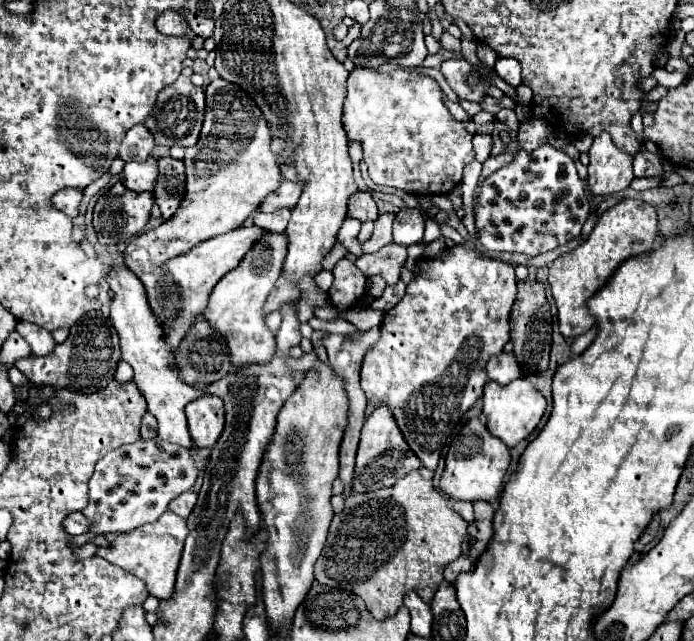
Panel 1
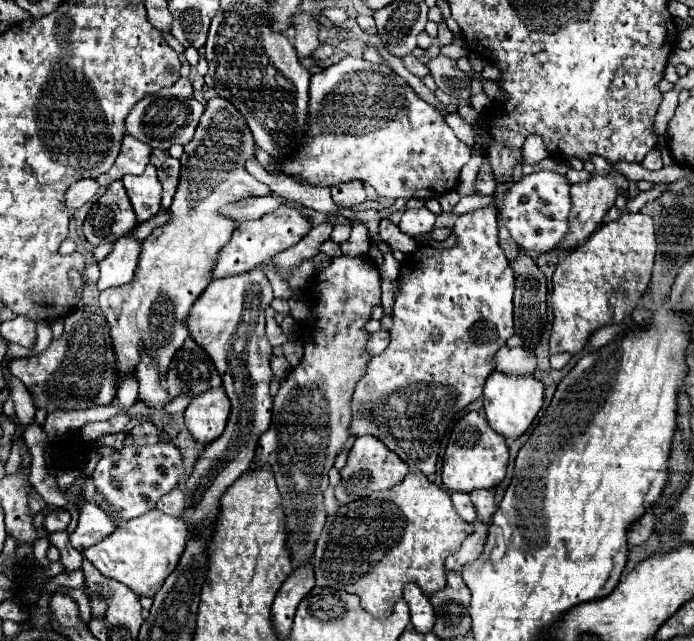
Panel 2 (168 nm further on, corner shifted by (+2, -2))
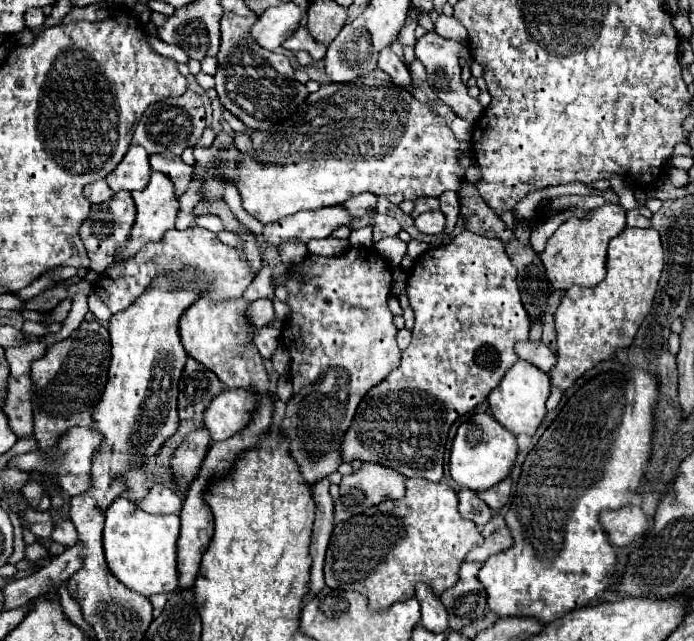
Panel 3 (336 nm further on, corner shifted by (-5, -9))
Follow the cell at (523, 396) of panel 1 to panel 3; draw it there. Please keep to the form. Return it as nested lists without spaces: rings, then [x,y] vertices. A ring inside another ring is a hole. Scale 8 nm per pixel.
[[[517,359],[513,363],[513,367],[505,373],[501,383],[489,393],[487,399],[489,399],[489,409],[491,409],[493,417],[499,423],[503,423],[503,427],[507,427],[513,435],[519,435],[519,433],[535,435],[537,427],[545,419],[545,401],[547,401],[549,393],[551,393],[549,375],[543,373],[533,363],[529,363],[525,359]]]

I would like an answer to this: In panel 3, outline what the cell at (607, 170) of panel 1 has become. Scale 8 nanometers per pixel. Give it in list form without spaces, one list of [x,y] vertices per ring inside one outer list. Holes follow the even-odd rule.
[[[603,205],[591,213],[589,219],[569,217],[549,237],[541,261],[545,265],[547,281],[553,291],[567,291],[573,285],[595,287],[605,277],[607,243],[625,229],[625,209],[621,205]]]

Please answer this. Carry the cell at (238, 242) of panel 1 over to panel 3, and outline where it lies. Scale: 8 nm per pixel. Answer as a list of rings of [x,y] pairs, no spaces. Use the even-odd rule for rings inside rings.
[[[327,207],[319,211],[299,211],[279,223],[265,225],[265,237],[277,247],[283,241],[299,239],[307,243],[309,239],[329,237],[337,227],[349,225],[351,215],[345,207]]]

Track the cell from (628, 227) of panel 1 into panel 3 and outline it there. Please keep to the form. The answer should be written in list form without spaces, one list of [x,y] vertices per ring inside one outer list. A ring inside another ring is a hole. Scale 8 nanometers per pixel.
[[[627,227],[617,237],[609,241],[609,255],[607,255],[607,277],[595,287],[571,287],[565,291],[561,305],[555,313],[555,327],[557,327],[557,365],[549,371],[553,387],[567,391],[583,373],[593,369],[601,361],[611,361],[619,347],[629,347],[633,337],[649,313],[653,305],[653,295],[657,291],[657,283],[663,271],[663,247],[659,233],[649,229],[635,229]]]

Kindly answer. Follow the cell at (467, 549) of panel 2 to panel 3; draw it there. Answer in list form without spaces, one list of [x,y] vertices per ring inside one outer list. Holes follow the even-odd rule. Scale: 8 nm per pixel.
[[[493,515],[489,523],[483,527],[481,535],[483,535],[483,543],[467,555],[467,561],[485,561],[491,555],[501,553],[513,545],[511,531],[501,515]]]

